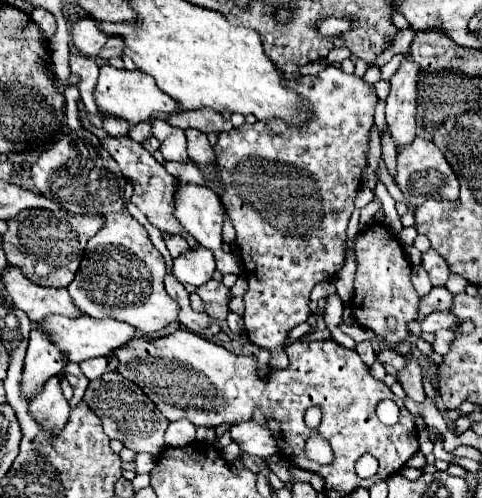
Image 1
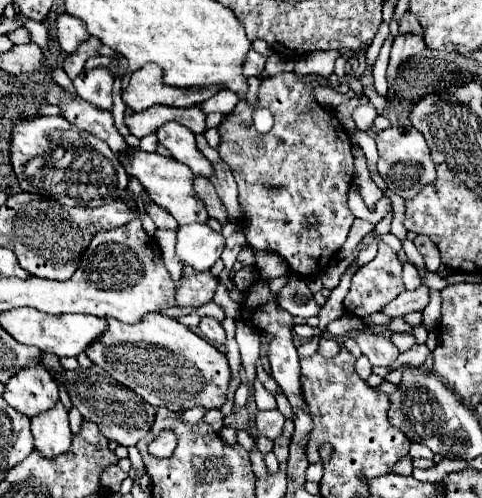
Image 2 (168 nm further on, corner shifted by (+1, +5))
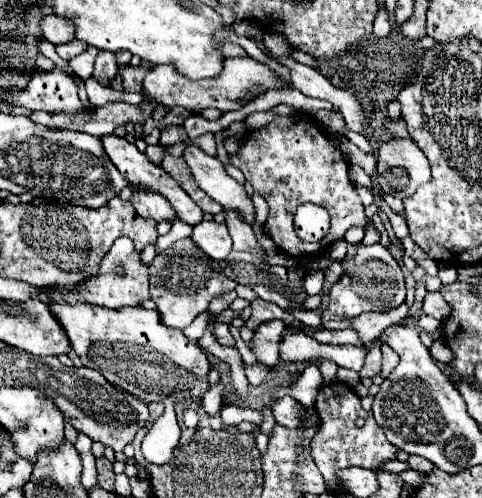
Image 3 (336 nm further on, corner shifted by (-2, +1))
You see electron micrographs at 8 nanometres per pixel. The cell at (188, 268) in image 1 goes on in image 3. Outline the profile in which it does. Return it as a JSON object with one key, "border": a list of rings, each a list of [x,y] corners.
{"border":[[[201,221],[193,227],[191,239],[215,261],[223,261],[231,251],[231,237],[225,221]]]}

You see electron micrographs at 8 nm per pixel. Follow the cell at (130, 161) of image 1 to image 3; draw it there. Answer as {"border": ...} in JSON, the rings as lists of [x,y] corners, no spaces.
{"border":[[[33,67],[29,83],[19,93],[7,97],[7,101],[31,111],[73,113],[91,109],[89,103],[79,101],[71,73],[61,67],[53,67],[49,71]]]}

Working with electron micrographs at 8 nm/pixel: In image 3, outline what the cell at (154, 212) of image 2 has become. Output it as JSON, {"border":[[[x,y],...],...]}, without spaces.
{"border":[[[133,191],[131,197],[131,205],[135,207],[135,211],[141,217],[151,217],[155,221],[163,221],[163,219],[175,219],[175,211],[171,209],[169,201],[163,199],[163,195],[159,193],[143,193],[143,191]]]}

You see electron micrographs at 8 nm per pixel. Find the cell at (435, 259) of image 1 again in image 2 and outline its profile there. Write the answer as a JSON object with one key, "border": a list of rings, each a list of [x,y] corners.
{"border":[[[418,235],[418,237],[414,239],[414,245],[416,245],[416,249],[424,255],[426,267],[428,267],[432,273],[436,273],[438,267],[440,267],[440,251],[438,251],[438,247],[436,247],[430,239],[426,239],[426,235]]]}

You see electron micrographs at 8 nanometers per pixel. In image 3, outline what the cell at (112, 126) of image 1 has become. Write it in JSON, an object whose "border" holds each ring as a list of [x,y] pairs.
{"border":[[[99,51],[97,59],[95,59],[95,71],[93,71],[93,77],[109,87],[111,81],[115,79],[115,73],[117,73],[117,61],[115,61],[115,53],[111,51]]]}

